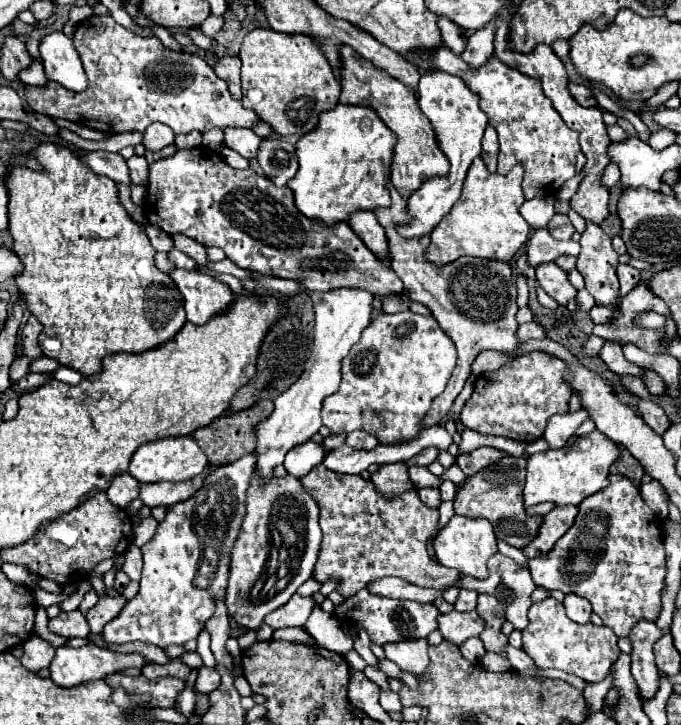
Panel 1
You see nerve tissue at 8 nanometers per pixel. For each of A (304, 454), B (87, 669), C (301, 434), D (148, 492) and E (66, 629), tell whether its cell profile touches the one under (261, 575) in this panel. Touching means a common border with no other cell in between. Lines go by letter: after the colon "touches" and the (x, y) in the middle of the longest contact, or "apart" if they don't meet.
A: touches (293, 475)
B: apart
C: touches (261, 479)
D: apart
E: apart

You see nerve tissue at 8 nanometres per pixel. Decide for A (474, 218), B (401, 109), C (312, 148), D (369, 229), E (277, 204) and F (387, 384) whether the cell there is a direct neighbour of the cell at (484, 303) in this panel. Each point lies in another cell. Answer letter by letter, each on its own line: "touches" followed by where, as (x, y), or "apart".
A: touches (459, 257)
B: touches (398, 191)
C: touches (390, 199)
D: touches (384, 230)
E: touches (399, 278)
F: touches (452, 370)

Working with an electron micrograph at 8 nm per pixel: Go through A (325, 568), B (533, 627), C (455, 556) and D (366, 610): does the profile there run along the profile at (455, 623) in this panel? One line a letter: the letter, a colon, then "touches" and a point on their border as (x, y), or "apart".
A: apart
B: apart
C: apart
D: touches (437, 620)

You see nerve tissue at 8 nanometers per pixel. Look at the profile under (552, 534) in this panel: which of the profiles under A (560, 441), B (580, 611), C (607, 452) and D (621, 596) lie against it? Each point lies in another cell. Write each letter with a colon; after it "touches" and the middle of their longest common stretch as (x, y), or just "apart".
A: apart
B: apart
C: touches (567, 505)
D: touches (559, 537)

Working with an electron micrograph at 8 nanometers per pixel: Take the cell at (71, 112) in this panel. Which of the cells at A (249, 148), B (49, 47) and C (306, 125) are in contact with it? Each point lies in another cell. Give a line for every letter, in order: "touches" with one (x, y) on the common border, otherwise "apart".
A: touches (237, 127)
B: touches (83, 68)
C: touches (250, 109)

